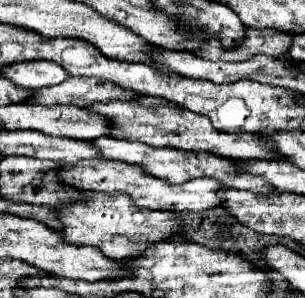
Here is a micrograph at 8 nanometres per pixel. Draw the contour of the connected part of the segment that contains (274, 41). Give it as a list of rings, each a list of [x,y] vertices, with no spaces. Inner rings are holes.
[[[248,28],[248,38],[234,50],[234,60],[248,60],[256,54],[280,56],[288,52],[288,32],[282,30],[252,30]]]

